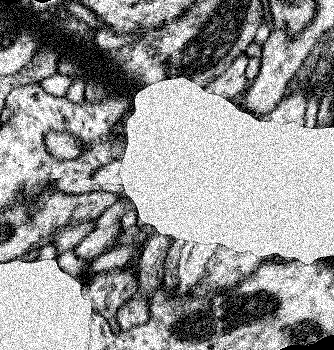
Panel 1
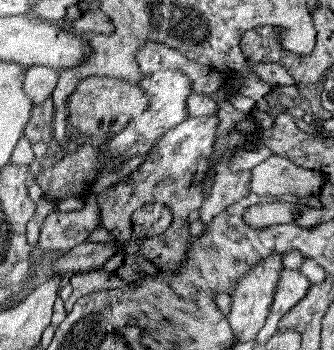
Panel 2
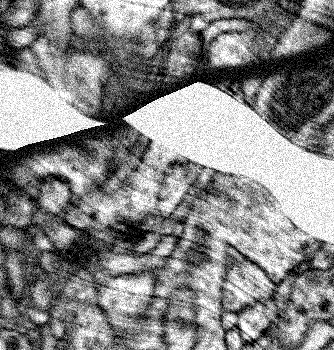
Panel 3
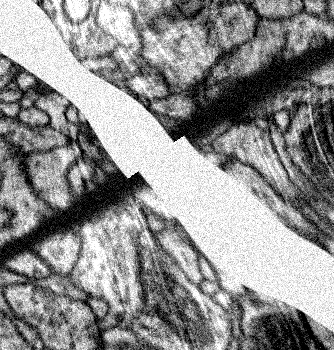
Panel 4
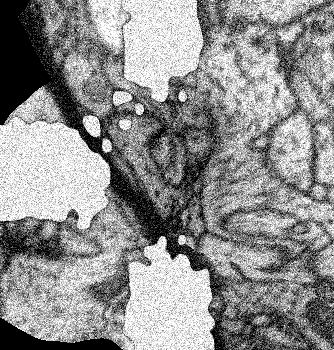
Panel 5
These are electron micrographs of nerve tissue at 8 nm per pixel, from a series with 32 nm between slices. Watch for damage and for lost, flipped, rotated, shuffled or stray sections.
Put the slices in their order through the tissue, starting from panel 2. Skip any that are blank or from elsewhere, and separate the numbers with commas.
2, 5, 3, 1, 4

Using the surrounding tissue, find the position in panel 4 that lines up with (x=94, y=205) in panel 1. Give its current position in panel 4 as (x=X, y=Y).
(x=48, y=132)

